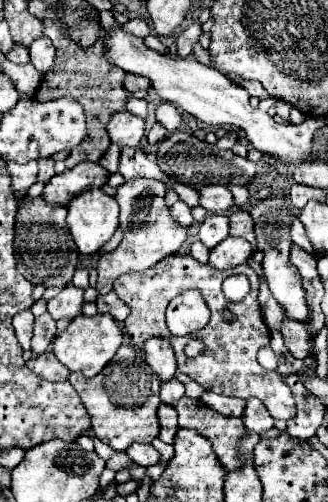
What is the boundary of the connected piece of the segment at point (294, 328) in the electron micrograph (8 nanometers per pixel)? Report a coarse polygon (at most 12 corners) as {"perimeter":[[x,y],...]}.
{"perimeter":[[284,318],[282,336],[286,348],[296,356],[306,356],[310,330],[302,322]]}

